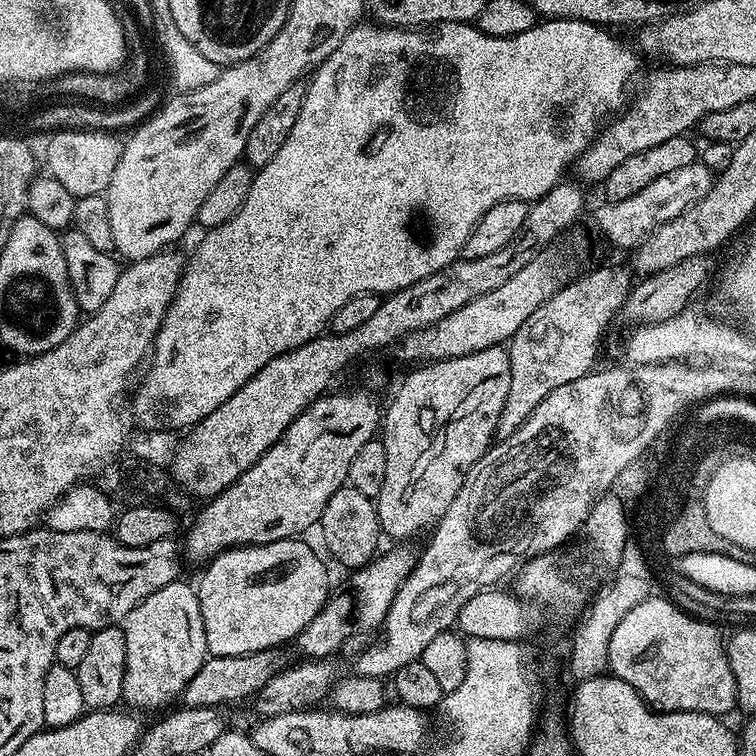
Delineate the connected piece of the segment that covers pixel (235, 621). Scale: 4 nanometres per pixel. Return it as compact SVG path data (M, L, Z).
M300 538L290 540L279 540L278 542L270 542L269 544L254 544L242 548L230 548L227 552L219 552L215 558L209 560L204 572L200 576L200 584L196 588L196 596L200 599L200 609L202 610L202 626L206 630L206 646L209 653L214 656L245 656L246 654L254 654L258 650L266 650L267 648L280 648L284 643L295 641L299 632L306 630L306 626L310 626L310 622L314 622L316 615L324 608L324 603L328 601L328 593L330 591L330 583L328 584L328 568L320 561L320 556L305 541Z

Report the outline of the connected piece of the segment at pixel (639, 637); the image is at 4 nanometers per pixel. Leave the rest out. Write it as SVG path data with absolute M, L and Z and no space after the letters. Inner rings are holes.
M655 598L643 600L638 606L634 606L634 610L630 610L630 614L626 614L626 618L622 618L622 622L618 622L618 630L614 630L614 638L610 638L610 650L608 651L608 666L611 675L617 676L619 680L630 686L634 686L637 694L653 709L662 712L701 712L702 714L723 717L724 712L733 711L736 708L736 683L734 682L734 674L730 670L725 637L723 635L720 637L719 630L712 625L715 623L695 617L685 612L679 603L669 600L655 600Z

